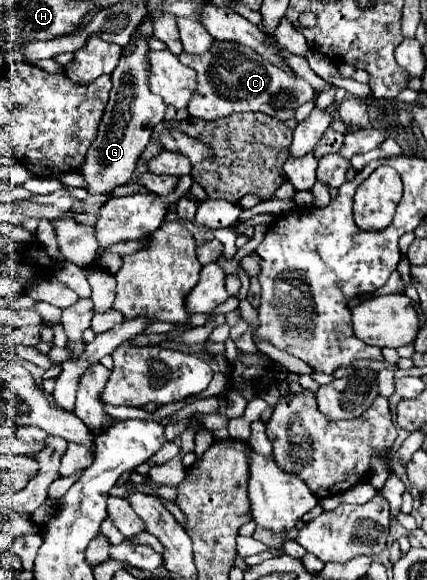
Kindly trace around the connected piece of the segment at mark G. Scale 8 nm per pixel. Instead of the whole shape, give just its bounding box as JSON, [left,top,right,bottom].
[74,38,166,226]

